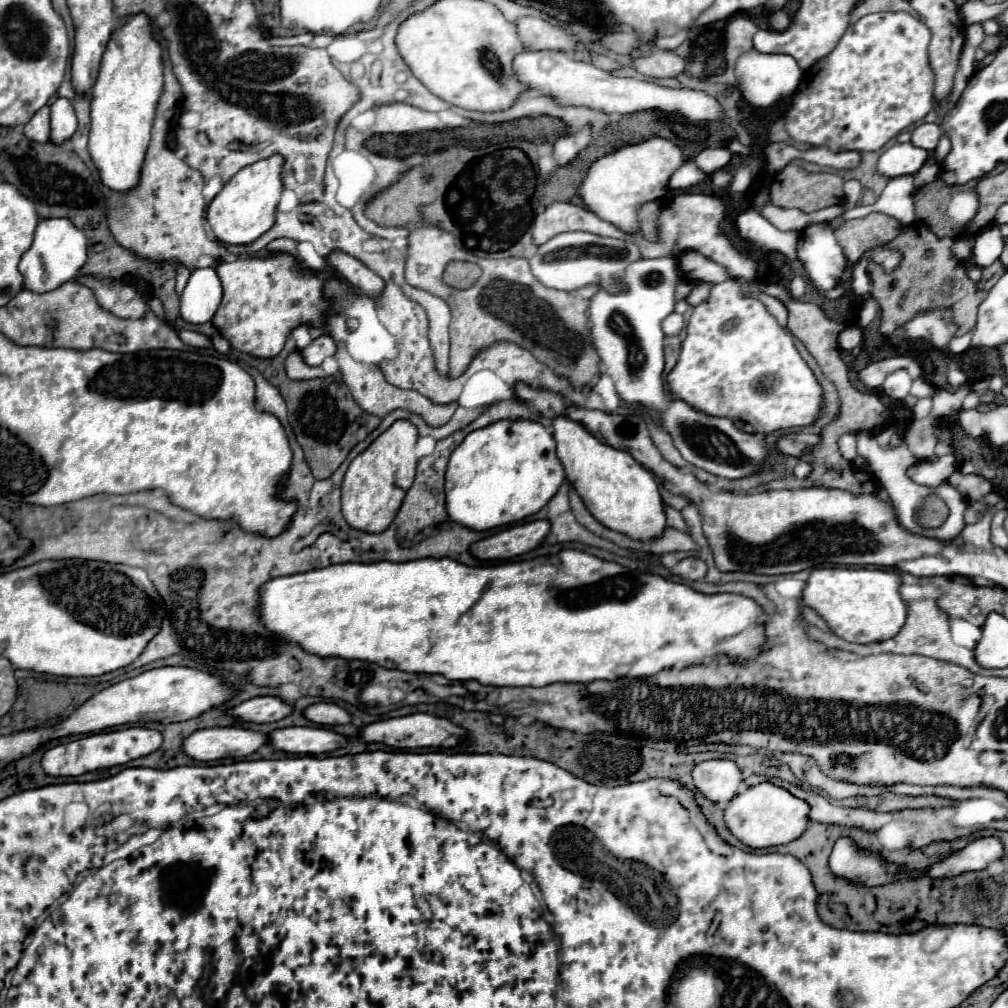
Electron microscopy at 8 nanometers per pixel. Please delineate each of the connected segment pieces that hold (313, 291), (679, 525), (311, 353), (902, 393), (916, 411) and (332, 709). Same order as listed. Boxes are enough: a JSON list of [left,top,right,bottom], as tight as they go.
[[212,253,332,359],[664,505,686,531],[300,335,336,367],[884,369,912,401],[912,397,932,419],[304,703,352,727]]

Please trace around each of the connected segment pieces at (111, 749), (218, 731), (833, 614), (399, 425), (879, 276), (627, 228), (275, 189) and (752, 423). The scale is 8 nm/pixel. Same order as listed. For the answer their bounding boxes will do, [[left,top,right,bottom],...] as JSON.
[[41,727,162,777],[184,727,270,761],[802,567,906,643],[342,419,418,533],[868,223,1004,335],[580,137,684,235],[208,155,284,245],[666,279,822,435]]

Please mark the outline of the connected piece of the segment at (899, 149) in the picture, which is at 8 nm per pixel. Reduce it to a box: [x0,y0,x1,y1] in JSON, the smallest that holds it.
[878,143,928,177]

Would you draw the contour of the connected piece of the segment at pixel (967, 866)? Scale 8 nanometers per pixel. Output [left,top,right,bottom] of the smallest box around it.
[928,837,1004,879]

